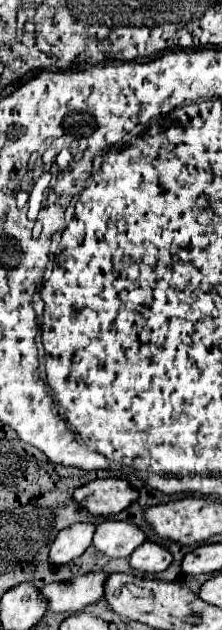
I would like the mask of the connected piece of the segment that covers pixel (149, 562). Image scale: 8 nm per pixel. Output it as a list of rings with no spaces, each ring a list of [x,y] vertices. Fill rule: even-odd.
[[[145,541],[143,545],[139,545],[129,557],[131,569],[141,571],[141,573],[165,571],[169,563],[171,563],[171,553],[165,547],[151,541]]]

